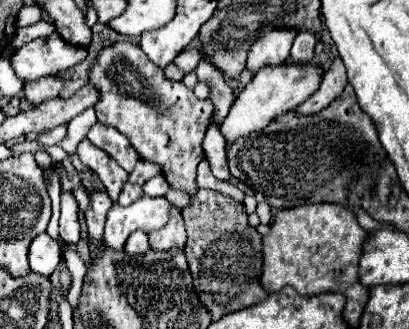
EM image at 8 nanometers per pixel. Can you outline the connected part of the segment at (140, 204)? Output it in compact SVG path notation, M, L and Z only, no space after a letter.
M143 195L129 207L121 207L113 203L113 207L107 213L107 225L105 225L105 245L113 251L123 251L127 237L141 229L141 231L155 231L169 223L171 211L175 205L167 201L165 197L147 197Z

